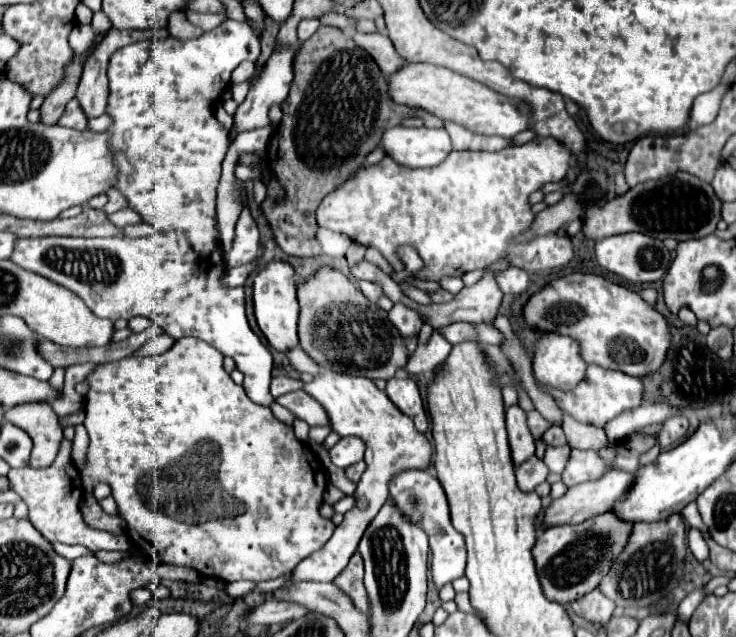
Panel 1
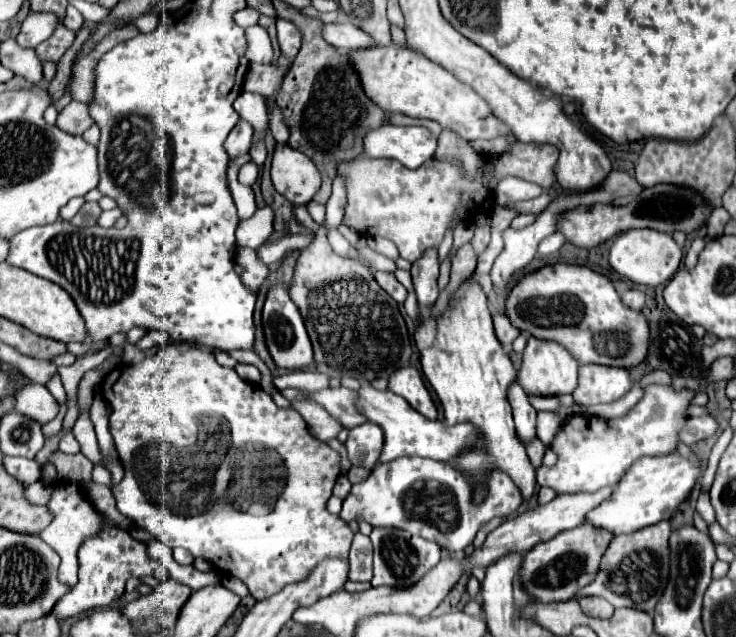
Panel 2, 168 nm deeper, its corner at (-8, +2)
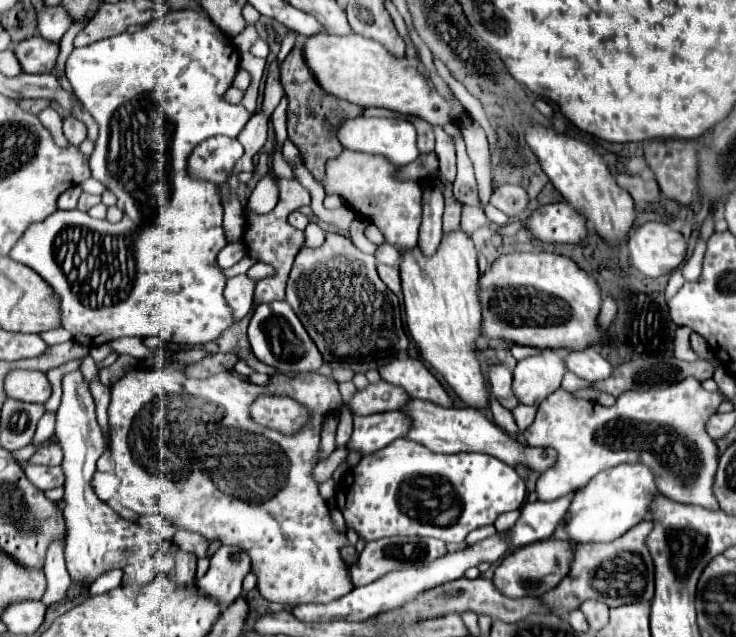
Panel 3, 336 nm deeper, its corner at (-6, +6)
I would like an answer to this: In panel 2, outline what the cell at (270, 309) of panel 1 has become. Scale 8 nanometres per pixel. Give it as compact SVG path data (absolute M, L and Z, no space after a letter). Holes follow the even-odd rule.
M278 283L278 285L270 287L266 303L264 303L264 311L262 311L262 327L264 327L266 347L270 351L270 357L276 363L276 367L296 371L296 369L308 367L314 361L312 343L308 341L308 333L304 329L304 321L300 317L300 311L296 309L292 299L288 297L288 285L286 283Z

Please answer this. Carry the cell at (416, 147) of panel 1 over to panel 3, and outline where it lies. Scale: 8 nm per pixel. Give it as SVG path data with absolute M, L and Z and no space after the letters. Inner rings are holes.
M356 117L346 121L338 129L338 139L346 149L352 151L362 151L362 153L378 153L390 159L394 165L404 167L412 163L418 157L418 147L416 147L416 129L408 121L400 119L384 119L384 117Z

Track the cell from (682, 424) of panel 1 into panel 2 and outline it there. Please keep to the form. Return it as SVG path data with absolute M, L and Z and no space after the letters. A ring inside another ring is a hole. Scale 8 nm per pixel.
M704 415L704 417L692 417L686 423L686 429L680 433L680 441L686 445L694 445L698 441L710 439L716 431L718 431L718 421L712 415Z

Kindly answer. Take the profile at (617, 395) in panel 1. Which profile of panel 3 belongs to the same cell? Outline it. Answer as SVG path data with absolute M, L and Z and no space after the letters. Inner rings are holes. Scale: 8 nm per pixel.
M584 349L584 351L576 351L576 353L568 353L566 357L566 367L576 373L578 377L582 377L588 383L594 381L602 381L606 377L610 377L612 373L612 365L596 351L596 349Z

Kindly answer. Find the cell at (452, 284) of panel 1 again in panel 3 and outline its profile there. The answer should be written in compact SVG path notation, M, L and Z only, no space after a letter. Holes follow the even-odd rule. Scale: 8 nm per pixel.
M385 242L377 248L375 254L378 263L398 267L401 262L401 253L393 245Z

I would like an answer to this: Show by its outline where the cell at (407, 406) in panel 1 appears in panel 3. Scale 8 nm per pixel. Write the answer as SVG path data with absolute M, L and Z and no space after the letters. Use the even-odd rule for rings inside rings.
M394 359L380 369L380 377L396 387L402 387L414 399L432 401L442 407L452 405L448 393L420 359Z

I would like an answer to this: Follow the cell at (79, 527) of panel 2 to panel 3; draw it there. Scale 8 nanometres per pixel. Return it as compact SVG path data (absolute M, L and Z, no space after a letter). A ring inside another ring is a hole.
M54 539L48 545L44 573L48 579L48 589L46 589L46 595L42 597L42 603L46 607L52 607L68 597L68 589L72 585L68 569L66 569L66 561L64 561L64 541L62 539Z

